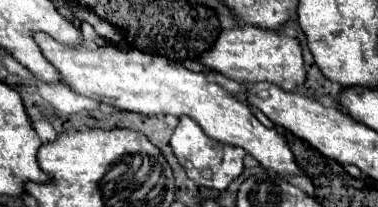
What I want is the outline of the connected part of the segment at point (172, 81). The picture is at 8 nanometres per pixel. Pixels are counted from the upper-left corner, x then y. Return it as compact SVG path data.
M35 32L33 40L37 42L37 46L41 48L43 56L59 70L61 80L77 94L93 98L101 104L109 104L115 106L117 110L127 110L127 112L137 112L143 116L189 116L193 118L207 136L211 136L217 142L225 142L231 146L241 146L245 148L261 166L281 174L299 174L299 166L295 164L293 152L289 150L285 138L275 130L275 128L265 128L249 110L249 106L245 106L243 102L235 100L231 94L227 94L211 76L201 74L201 72L191 72L187 70L183 64L179 62L171 62L165 56L151 56L145 52L139 52L137 48L131 50L121 50L117 46L97 46L95 50L87 48L87 46L69 46L69 44L59 44L55 38L51 38L45 32Z

